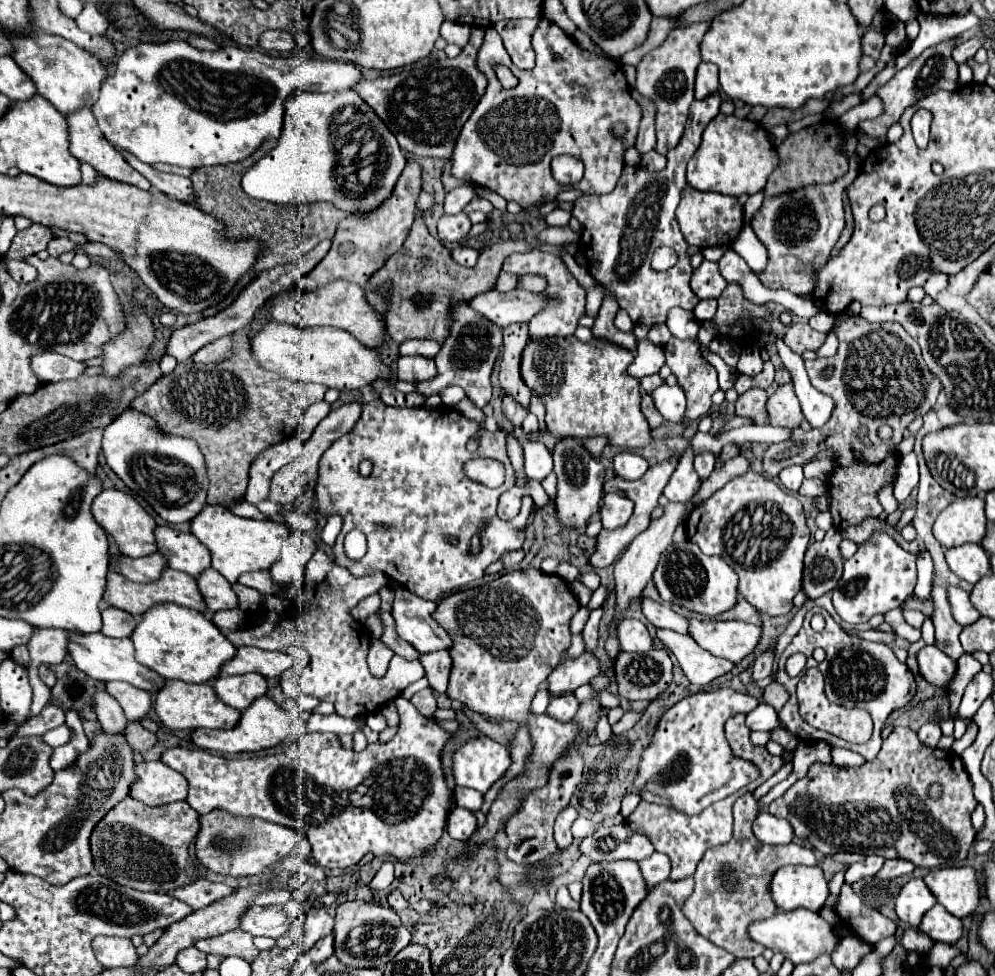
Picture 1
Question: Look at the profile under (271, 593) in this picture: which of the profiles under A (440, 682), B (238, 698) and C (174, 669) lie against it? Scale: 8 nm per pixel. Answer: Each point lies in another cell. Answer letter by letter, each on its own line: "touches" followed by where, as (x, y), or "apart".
A: touches (423, 666)
B: apart
C: touches (229, 640)

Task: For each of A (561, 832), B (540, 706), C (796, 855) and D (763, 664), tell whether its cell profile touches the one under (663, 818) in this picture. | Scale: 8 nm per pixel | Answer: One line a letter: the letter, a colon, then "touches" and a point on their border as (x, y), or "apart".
A: apart
B: apart
C: touches (719, 844)
D: apart

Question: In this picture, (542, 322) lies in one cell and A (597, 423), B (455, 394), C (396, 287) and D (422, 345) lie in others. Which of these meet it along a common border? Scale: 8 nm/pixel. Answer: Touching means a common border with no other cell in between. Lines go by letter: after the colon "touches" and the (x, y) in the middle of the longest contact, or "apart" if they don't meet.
A: touches (550, 337)
B: apart
C: touches (512, 254)
D: apart

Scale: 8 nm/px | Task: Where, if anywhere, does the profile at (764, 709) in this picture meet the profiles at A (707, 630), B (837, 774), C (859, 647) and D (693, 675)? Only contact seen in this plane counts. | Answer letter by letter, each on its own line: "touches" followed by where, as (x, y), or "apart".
A: apart
B: apart
C: touches (778, 719)
D: apart

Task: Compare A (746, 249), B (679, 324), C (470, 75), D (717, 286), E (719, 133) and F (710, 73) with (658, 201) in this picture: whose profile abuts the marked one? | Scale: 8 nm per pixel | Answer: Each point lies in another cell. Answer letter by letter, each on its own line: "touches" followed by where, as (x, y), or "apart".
A: apart
B: touches (676, 307)
C: apart
D: touches (691, 287)
E: touches (697, 147)
F: touches (707, 95)

